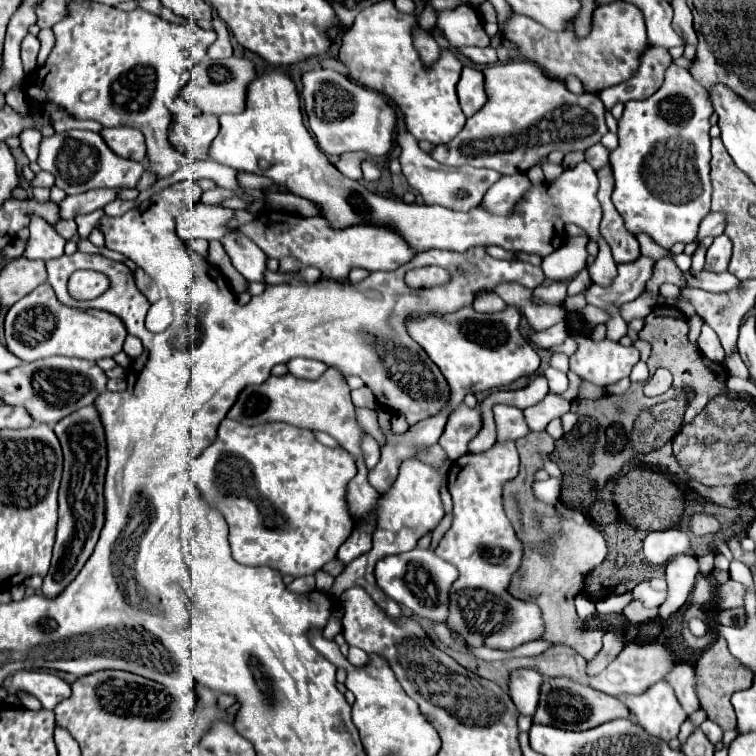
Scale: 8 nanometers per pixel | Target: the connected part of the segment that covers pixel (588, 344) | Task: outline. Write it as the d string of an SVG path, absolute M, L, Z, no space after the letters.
M570 318L568 320L570 332L578 334L578 350L570 356L570 370L576 372L580 378L596 384L596 386L608 386L618 382L620 378L630 376L634 364L640 360L640 354L634 346L620 346L618 342L612 340L600 340L600 342L592 342L584 332L580 332L582 322L580 318Z

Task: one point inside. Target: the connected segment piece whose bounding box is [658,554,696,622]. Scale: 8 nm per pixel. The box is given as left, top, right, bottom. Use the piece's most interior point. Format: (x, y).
(680, 576)

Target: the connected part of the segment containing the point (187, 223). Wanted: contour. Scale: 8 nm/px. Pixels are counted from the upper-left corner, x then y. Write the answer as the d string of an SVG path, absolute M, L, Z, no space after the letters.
M196 202L176 220L176 232L184 240L204 238L204 240L220 240L230 230L230 222L236 218L238 210Z

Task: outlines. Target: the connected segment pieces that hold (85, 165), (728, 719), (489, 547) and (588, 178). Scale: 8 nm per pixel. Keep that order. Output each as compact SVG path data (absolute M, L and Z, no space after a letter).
M68 130L62 134L54 134L52 138L42 138L38 164L44 172L50 172L56 178L56 186L66 194L80 194L94 188L136 188L142 174L144 164L120 158L114 154L100 134L90 130Z
M716 640L712 646L708 646L704 652L700 652L700 658L694 664L696 670L696 694L700 700L700 708L706 710L708 718L722 726L722 730L734 730L736 728L736 714L730 704L730 696L738 690L748 690L754 682L754 674L744 668L726 648L726 640Z
M514 442L506 444L496 444L490 450L482 454L464 454L458 458L450 472L448 472L448 490L454 500L454 520L450 530L440 538L436 546L436 554L450 562L452 566L458 568L458 580L452 584L450 598L448 598L448 624L472 646L488 646L496 650L512 650L524 642L540 638L544 630L542 614L538 606L514 600L506 588L510 582L510 576L520 568L520 558L522 558L522 542L516 538L514 528L510 520L504 516L502 508L502 484L506 480L512 480L518 476L518 450Z
M278 70L258 76L248 86L244 112L220 116L220 132L208 150L208 160L234 170L266 176L276 186L282 186L288 192L314 202L320 208L322 218L326 218L332 228L348 228L358 224L384 226L402 234L412 250L418 252L432 248L464 252L472 246L496 244L506 250L528 254L536 252L544 258L560 248L562 228L566 224L576 224L588 234L590 240L598 242L599 251L594 264L590 266L592 282L610 284L617 275L617 264L610 246L598 230L602 218L602 210L596 200L598 178L588 162L580 162L576 168L564 170L560 178L548 184L548 188L546 184L532 186L522 202L518 202L514 212L506 218L488 214L480 206L470 212L452 212L442 206L406 204L396 198L384 198L366 190L360 182L346 178L328 162L326 154L318 148L316 140L304 126L296 84L288 74Z

